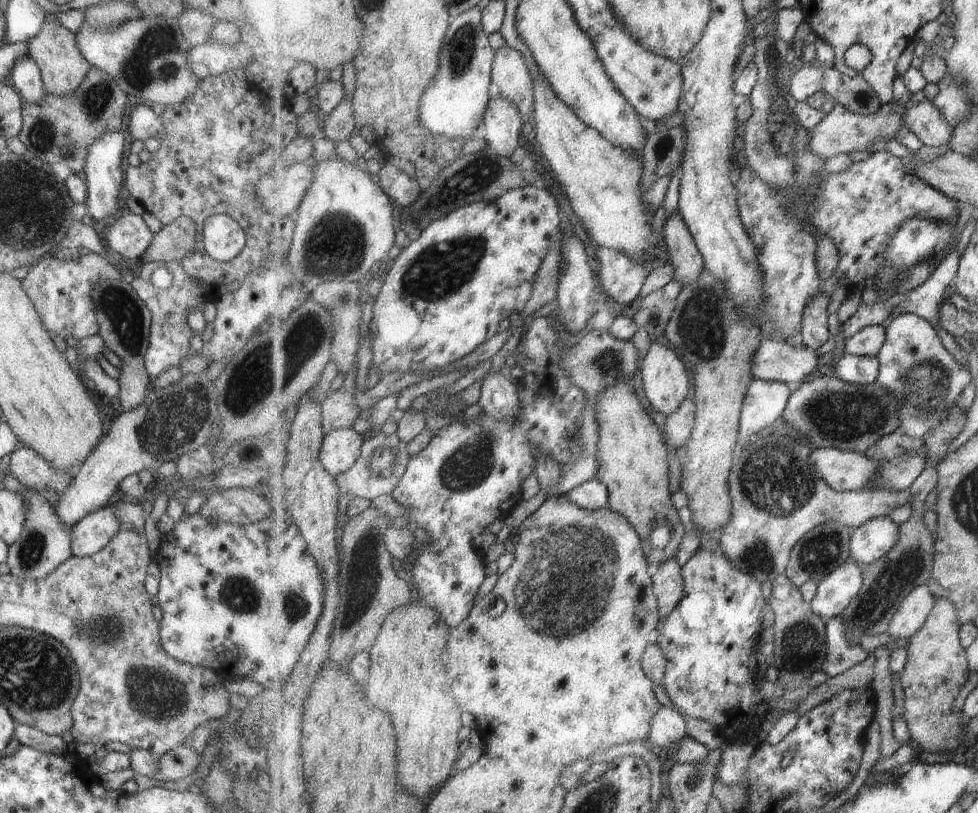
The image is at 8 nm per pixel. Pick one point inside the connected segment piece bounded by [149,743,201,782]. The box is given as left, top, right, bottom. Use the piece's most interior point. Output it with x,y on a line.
179,761

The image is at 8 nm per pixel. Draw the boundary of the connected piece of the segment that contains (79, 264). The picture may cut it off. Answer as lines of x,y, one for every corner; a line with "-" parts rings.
85,254
75,260
61,261
54,256
44,255
32,265
27,275
20,279
20,285
36,313
43,328
51,335
59,335
61,338
72,336
82,339
98,332
93,303
91,302
90,290
96,283
97,278
119,279
119,271
110,262
97,254

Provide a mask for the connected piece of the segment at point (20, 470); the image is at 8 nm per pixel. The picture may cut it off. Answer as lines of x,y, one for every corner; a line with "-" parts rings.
21,446
10,453
8,469
27,489
36,491
52,488
59,495
71,482
75,470
55,470
31,447

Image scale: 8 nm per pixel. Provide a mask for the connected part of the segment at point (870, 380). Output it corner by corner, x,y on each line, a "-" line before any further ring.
844,353
835,366
839,378
856,385
873,384
878,380
880,362
878,357

